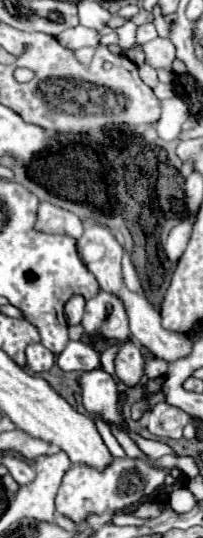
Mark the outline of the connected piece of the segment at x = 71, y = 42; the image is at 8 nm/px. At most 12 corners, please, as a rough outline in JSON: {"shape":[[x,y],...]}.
{"shape":[[67,28],[57,40],[69,50],[97,46],[99,32]]}

